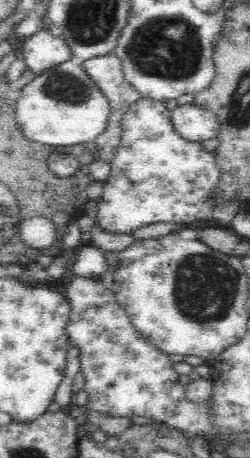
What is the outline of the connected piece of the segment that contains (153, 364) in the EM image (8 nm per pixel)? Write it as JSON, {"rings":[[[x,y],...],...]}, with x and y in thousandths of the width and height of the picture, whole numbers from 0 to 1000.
{"rings":[[[292,603],[264,622],[264,635],[260,648],[284,670],[264,727],[284,753],[320,758],[320,810],[344,825],[336,852],[352,860],[352,878],[336,895],[360,893],[368,900],[400,900],[448,910],[608,910],[620,921],[644,921],[760,954],[804,950],[832,965],[832,956],[844,954],[836,950],[844,882],[772,880],[740,871],[740,845],[712,832],[716,819],[696,812],[696,793],[680,790],[668,771],[636,766],[544,723],[500,675],[472,666],[436,622],[372,607]]]}

